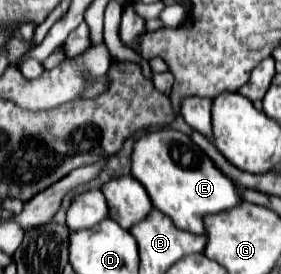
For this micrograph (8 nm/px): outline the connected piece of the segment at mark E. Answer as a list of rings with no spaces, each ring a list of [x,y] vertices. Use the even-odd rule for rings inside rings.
[[[177,130],[145,134],[133,148],[131,174],[145,186],[157,210],[167,214],[177,228],[193,234],[205,234],[203,218],[207,214],[231,210],[241,204],[235,182],[225,176],[187,134]]]

